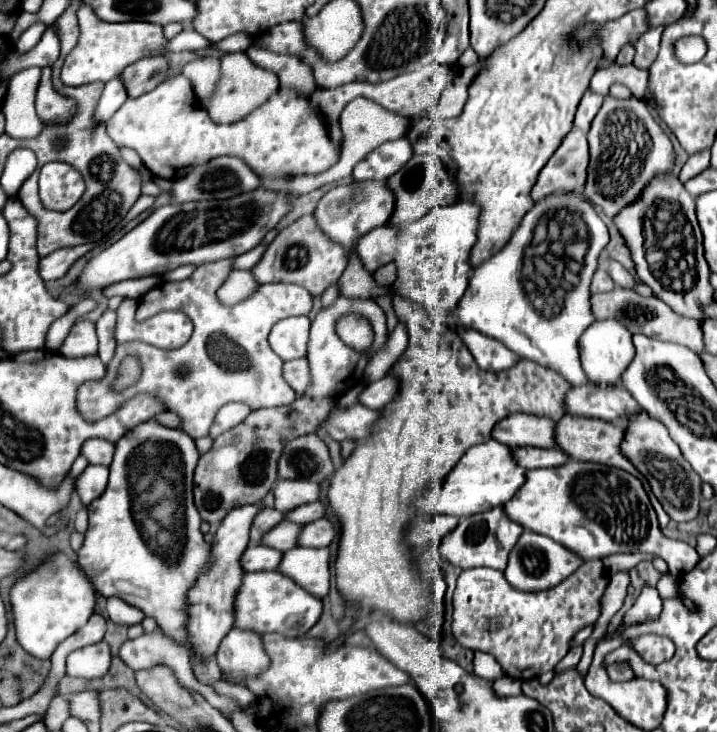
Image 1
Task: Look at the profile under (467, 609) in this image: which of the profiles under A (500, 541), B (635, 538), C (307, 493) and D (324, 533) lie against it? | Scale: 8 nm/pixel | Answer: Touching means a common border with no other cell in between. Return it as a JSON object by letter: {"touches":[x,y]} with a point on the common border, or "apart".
{"A":{"touches":[484,567]},"B":{"touches":[593,558]},"C":"apart","D":"apart"}

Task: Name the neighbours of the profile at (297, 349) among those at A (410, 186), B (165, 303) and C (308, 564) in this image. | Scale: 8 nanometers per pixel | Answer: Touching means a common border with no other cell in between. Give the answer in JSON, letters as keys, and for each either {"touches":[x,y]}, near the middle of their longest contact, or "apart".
{"A":"apart","B":{"touches":[272,328]},"C":"apart"}

